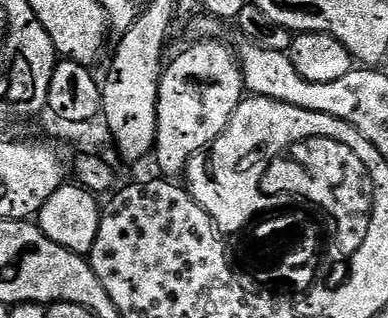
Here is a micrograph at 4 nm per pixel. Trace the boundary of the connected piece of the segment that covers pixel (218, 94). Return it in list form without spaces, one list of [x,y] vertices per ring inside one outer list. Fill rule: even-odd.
[[[205,39],[190,49],[185,49],[173,62],[170,60],[164,66],[161,82],[157,88],[157,144],[155,158],[157,165],[162,169],[164,176],[169,179],[184,174],[189,160],[197,153],[208,150],[213,140],[227,127],[235,107],[243,100],[243,78],[239,57],[221,41]]]

